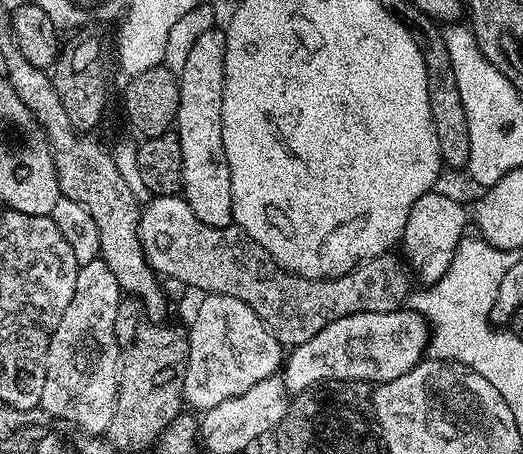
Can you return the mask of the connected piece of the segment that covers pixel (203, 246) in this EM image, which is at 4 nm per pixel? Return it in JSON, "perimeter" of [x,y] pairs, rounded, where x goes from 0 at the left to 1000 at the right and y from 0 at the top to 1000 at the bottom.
{"perimeter":[[[298,432],[268,465],[268,535],[275,562],[300,606],[315,615],[331,612],[337,621],[361,621],[371,637],[390,648],[430,648],[463,661],[497,703],[511,714],[512,727],[535,751],[537,764],[556,767],[570,758],[585,758],[593,740],[616,731],[623,714],[669,696],[685,687],[746,687],[763,683],[782,663],[780,612],[784,595],[771,566],[744,555],[727,559],[721,568],[704,568],[698,577],[677,588],[667,601],[642,612],[585,612],[570,610],[551,595],[535,590],[532,579],[470,511],[446,493],[409,502],[402,493],[386,493],[371,467],[363,467],[363,449],[348,432]]]}

